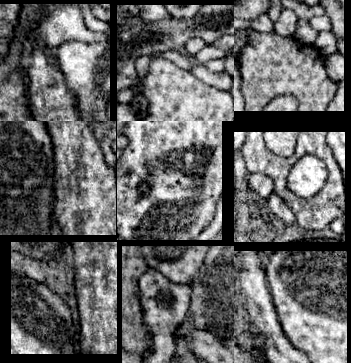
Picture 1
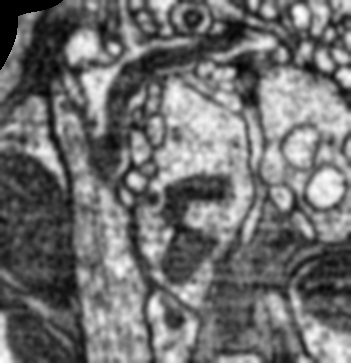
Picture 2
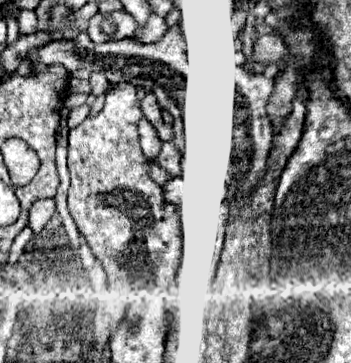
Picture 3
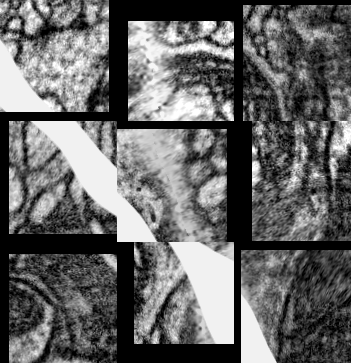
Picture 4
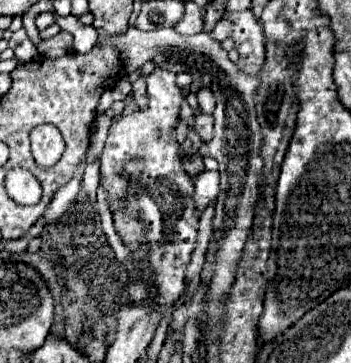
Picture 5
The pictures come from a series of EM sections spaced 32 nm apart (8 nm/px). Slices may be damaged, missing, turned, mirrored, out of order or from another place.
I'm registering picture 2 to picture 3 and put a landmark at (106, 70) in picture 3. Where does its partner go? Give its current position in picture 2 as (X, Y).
(197, 60)

